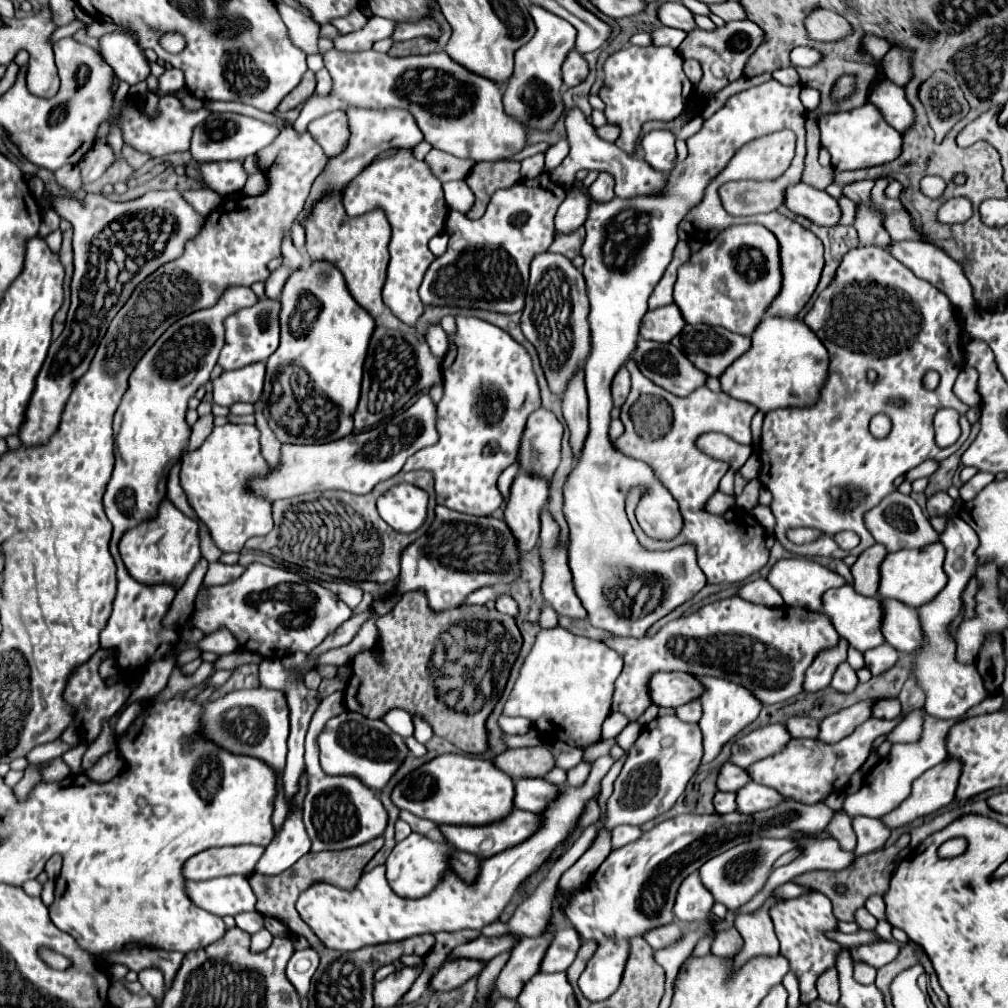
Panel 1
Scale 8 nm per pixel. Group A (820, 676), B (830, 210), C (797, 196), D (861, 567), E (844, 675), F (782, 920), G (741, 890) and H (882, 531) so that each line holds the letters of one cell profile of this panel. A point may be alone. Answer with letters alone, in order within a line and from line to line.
A
B C
D
E
F
G
H

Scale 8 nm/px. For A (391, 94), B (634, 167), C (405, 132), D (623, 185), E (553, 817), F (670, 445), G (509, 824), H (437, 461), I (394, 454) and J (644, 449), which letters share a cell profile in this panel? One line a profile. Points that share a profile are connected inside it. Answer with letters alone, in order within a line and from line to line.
A
B D
C
E
F J
G
H
I

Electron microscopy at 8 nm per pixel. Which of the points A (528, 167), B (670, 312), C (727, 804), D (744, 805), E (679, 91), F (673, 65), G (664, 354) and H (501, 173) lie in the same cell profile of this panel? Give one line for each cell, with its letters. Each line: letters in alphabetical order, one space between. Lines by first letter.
A
B
C
D
E F
G
H

